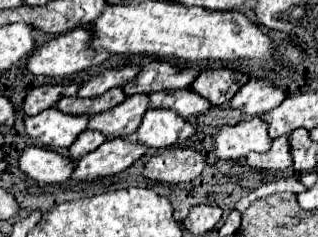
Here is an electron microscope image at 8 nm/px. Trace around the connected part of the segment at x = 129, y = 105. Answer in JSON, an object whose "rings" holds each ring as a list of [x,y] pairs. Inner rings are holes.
{"rings":[[[134,94],[112,110],[90,118],[88,130],[98,130],[106,138],[126,138],[136,132],[144,112],[148,110],[148,94]]]}

